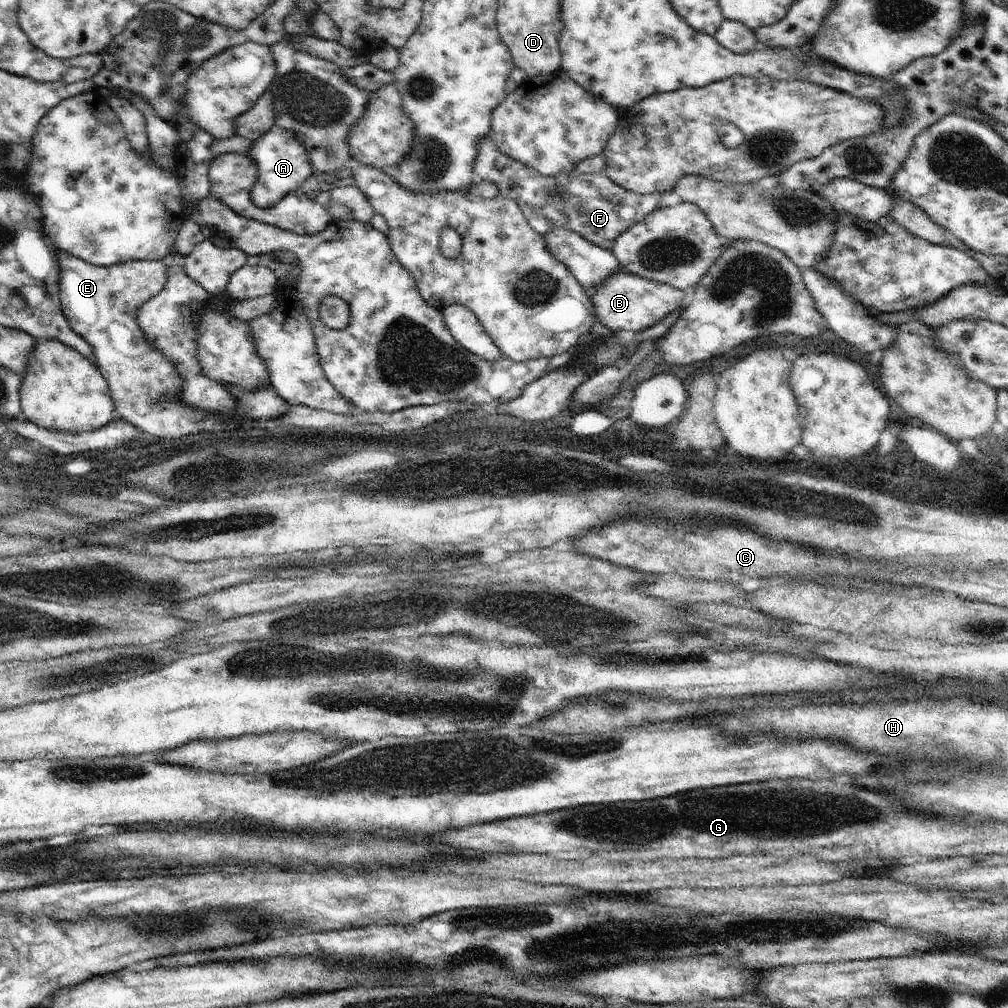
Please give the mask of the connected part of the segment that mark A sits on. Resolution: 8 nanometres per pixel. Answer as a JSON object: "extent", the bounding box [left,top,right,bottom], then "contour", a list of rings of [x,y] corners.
{"extent":[248,125,314,209],"contour":[[[274,125],[262,138],[254,142],[248,156],[256,163],[259,174],[250,198],[259,209],[271,209],[288,192],[298,189],[314,173],[313,158],[304,143],[291,131]]]}

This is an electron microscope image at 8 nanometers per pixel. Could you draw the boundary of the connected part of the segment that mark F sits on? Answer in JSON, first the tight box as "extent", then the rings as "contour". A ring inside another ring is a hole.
{"extent":[474,137,664,249],"contour":[[[484,137],[479,144],[479,151],[474,161],[474,171],[483,180],[493,182],[499,188],[499,194],[514,199],[522,209],[528,224],[536,230],[538,234],[546,234],[552,229],[562,227],[569,231],[583,236],[586,240],[593,242],[603,249],[611,249],[616,239],[629,228],[644,220],[652,211],[660,209],[660,200],[664,198],[664,193],[653,192],[646,195],[633,193],[624,187],[612,182],[607,175],[600,173],[558,173],[555,176],[541,175],[536,169],[522,164],[511,156],[504,154],[497,144],[490,138]]]}

